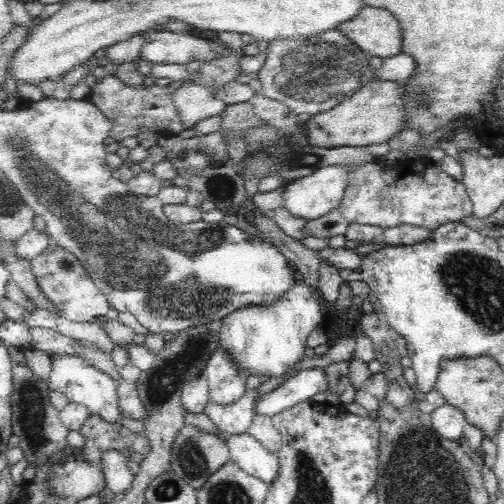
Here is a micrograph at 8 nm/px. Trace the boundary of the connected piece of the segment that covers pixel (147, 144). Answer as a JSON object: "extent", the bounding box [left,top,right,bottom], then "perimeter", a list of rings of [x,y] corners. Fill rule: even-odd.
{"extent":[87,74,184,149],"perimeter":[[[113,74],[105,75],[104,78],[99,79],[91,87],[87,100],[94,103],[110,119],[109,136],[116,141],[135,136],[138,145],[148,149],[157,145],[159,136],[156,130],[162,126],[166,126],[169,131],[177,135],[184,130],[177,108],[170,96],[170,92],[175,90],[174,86],[166,88],[162,82],[157,82],[152,86],[140,86],[140,88],[130,87]],[[141,98],[145,99],[145,104]],[[146,100],[148,101],[147,105]]]}

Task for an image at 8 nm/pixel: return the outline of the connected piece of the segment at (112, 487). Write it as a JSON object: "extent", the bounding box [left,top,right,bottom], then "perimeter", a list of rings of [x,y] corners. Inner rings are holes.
{"extent":[102,450,134,495],"perimeter":[[[107,450],[103,452],[102,465],[105,477],[105,486],[108,492],[115,495],[128,490],[134,482],[134,475],[130,472],[126,460],[119,450]]]}

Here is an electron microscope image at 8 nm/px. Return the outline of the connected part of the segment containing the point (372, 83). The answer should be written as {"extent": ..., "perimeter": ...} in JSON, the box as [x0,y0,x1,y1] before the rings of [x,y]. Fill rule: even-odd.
{"extent":[305,78,404,149],"perimeter":[[[370,78],[368,84],[360,88],[348,97],[348,100],[340,101],[334,108],[326,112],[319,112],[316,116],[305,122],[306,137],[312,146],[335,149],[340,147],[366,147],[370,144],[388,142],[394,135],[400,133],[400,124],[404,124],[404,85],[401,81],[387,81]]]}

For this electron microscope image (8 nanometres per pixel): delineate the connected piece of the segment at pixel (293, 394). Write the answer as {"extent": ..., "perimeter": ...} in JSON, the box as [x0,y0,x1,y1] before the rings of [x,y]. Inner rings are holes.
{"extent":[254,368,328,417],"perimeter":[[[323,368],[300,369],[291,379],[260,397],[255,402],[254,410],[271,417],[299,402],[322,398],[327,391],[328,381]]]}

